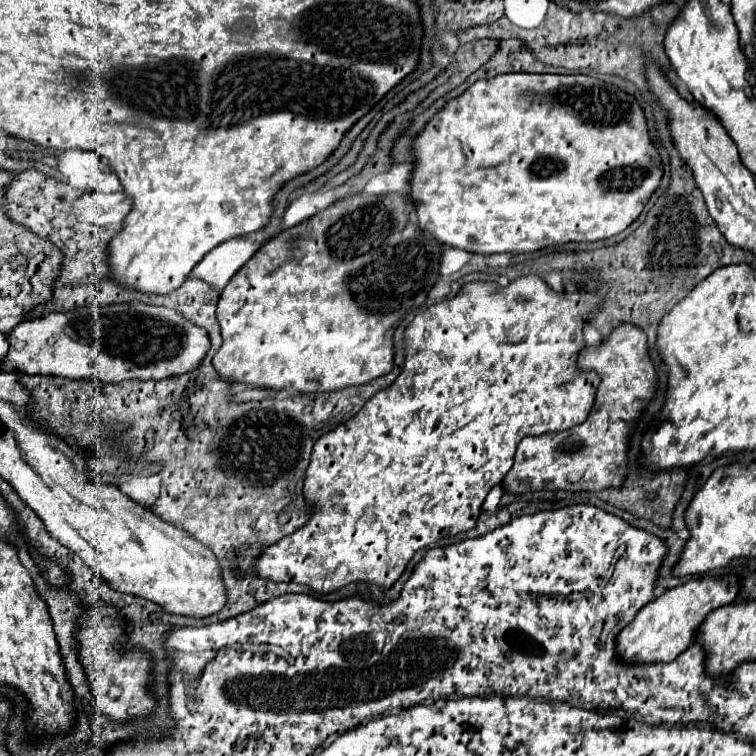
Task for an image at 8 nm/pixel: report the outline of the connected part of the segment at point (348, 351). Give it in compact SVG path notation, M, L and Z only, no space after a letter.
M355 194L345 200L337 200L323 212L317 212L309 220L283 230L275 238L267 240L229 280L229 284L223 288L217 304L217 320L221 326L223 344L213 356L213 366L219 374L219 378L227 382L243 382L253 384L257 388L273 388L275 392L299 392L299 394L331 394L335 390L343 390L349 386L359 386L363 382L371 382L379 374L387 374L391 370L393 362L393 330L395 324L413 308L419 308L427 292L435 286L439 280L439 258L441 258L441 246L439 242L431 242L431 238L425 238L417 226L415 218L405 208L409 202L403 194L385 194L385 196L371 196L371 194Z

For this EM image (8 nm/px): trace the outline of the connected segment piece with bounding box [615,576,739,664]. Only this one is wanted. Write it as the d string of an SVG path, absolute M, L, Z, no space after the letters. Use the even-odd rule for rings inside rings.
M703 576L689 580L681 586L675 586L649 604L645 604L633 622L629 622L619 634L615 642L615 654L625 664L659 664L659 662L673 662L685 648L691 646L695 628L705 620L705 616L721 608L725 604L735 602L739 594L739 578L735 576Z

